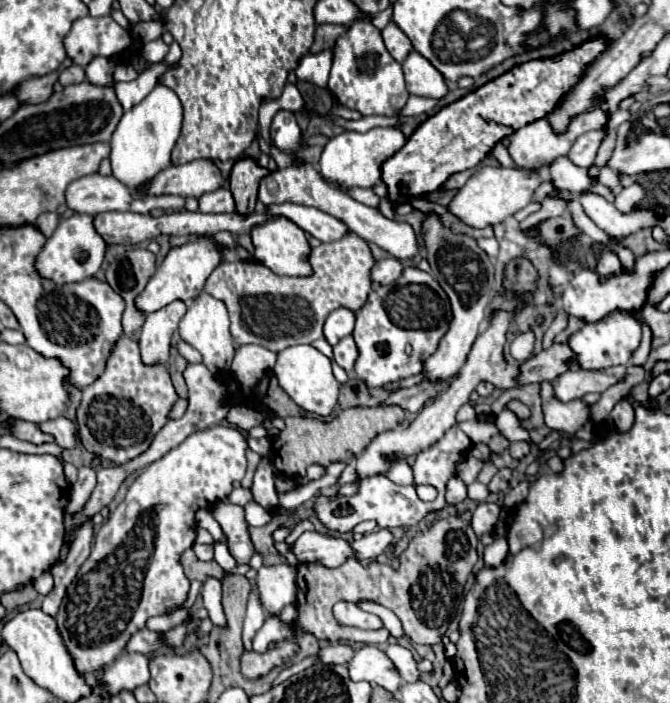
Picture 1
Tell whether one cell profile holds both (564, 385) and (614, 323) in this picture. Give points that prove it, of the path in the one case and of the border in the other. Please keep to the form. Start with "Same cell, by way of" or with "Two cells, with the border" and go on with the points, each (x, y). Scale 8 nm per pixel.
Two cells, with the border (580, 369), (598, 370), (601, 368), (610, 368), (611, 366), (626, 365)

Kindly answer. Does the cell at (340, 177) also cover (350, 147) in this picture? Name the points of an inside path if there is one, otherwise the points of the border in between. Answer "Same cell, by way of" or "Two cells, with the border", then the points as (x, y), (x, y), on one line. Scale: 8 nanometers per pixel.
Same cell, by way of (340, 162)

